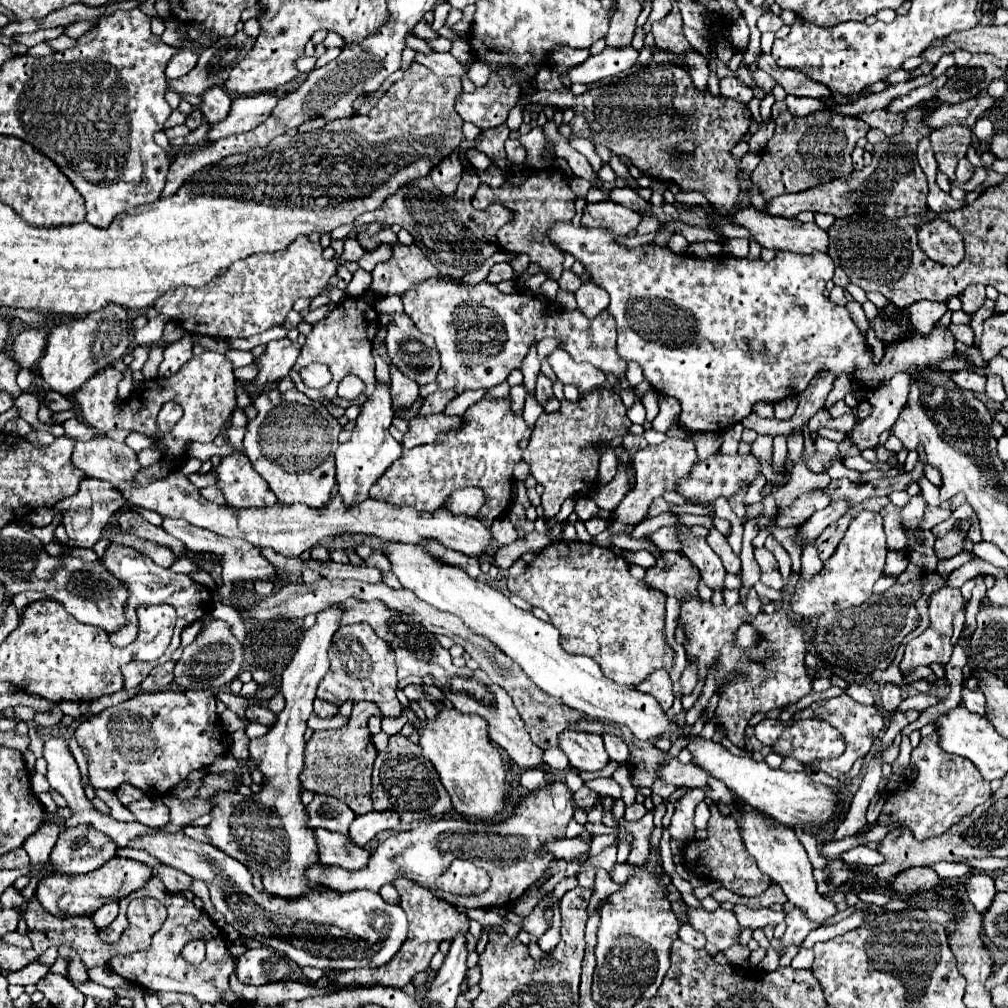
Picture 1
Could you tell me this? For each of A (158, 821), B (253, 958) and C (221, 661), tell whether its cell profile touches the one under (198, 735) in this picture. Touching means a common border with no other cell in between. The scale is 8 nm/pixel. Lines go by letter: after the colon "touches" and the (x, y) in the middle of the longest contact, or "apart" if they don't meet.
A: touches (153, 797)
B: apart
C: touches (199, 689)

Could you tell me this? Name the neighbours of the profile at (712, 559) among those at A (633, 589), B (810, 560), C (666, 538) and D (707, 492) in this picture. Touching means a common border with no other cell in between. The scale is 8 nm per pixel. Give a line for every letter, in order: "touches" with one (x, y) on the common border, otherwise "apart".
A: apart
B: apart
C: touches (680, 539)
D: apart

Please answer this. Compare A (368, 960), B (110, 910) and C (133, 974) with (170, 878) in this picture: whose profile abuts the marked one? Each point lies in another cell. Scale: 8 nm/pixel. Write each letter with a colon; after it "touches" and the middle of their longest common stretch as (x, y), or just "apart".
A: touches (179, 870)
B: apart
C: touches (163, 883)

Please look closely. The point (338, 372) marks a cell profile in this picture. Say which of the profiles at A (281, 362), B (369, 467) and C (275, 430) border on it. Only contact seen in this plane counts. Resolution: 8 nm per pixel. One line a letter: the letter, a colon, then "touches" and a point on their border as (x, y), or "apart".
A: touches (295, 361)
B: touches (369, 396)
C: touches (308, 395)

